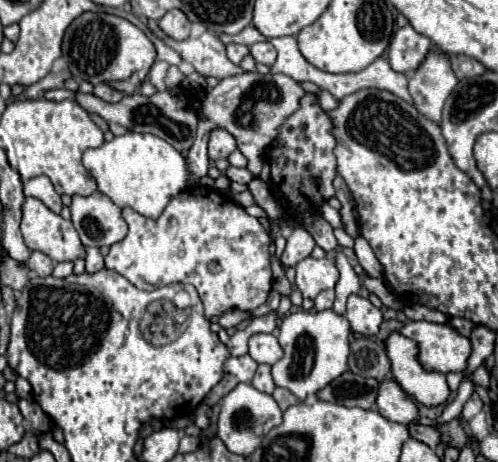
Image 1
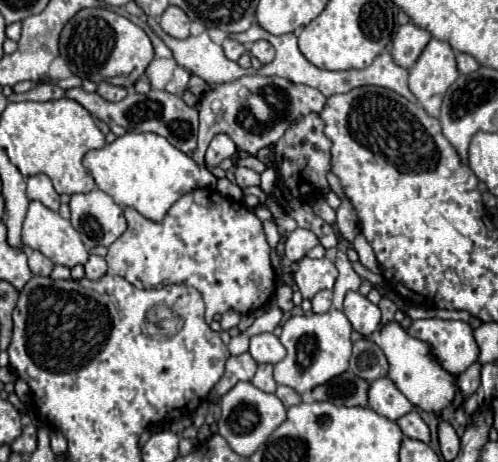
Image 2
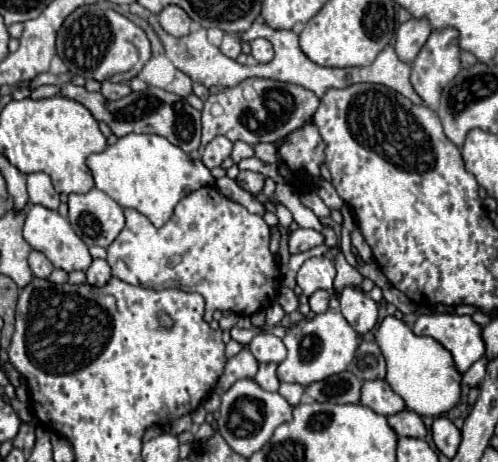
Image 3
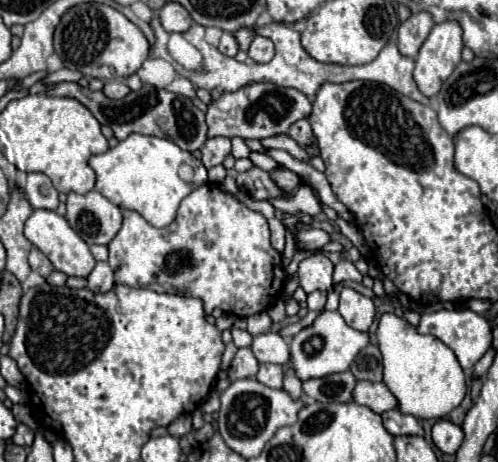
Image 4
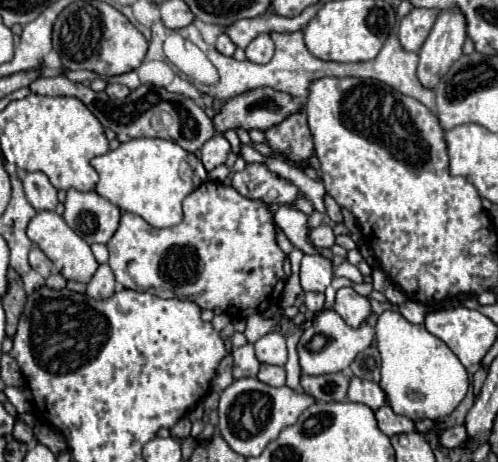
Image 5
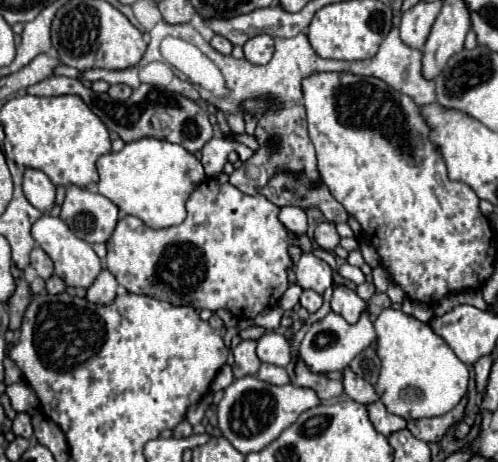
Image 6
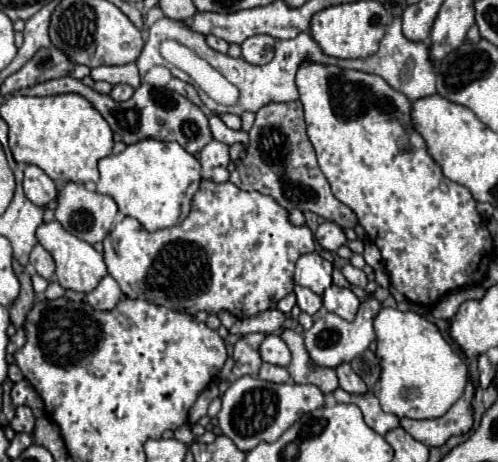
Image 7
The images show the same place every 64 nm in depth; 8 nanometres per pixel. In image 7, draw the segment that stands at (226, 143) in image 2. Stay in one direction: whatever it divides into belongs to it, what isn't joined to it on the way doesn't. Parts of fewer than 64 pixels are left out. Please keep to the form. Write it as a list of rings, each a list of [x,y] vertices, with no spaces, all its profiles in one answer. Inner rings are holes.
[[[212,140],[200,150],[200,166],[202,166],[202,178],[212,182],[226,182],[228,180],[228,144]]]

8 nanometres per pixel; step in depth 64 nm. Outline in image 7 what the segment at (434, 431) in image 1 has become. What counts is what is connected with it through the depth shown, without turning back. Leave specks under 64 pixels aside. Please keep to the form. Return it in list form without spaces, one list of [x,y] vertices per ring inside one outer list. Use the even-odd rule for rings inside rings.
[[[338,388],[338,390],[334,392],[334,398],[336,398],[336,402],[354,402],[354,404],[358,404],[360,410],[362,410],[362,414],[364,414],[366,424],[368,424],[374,432],[378,432],[378,434],[382,434],[382,436],[386,436],[392,428],[398,428],[398,426],[400,426],[400,418],[394,416],[394,414],[386,414],[386,412],[380,408],[378,398],[372,396],[372,392],[368,392],[368,394],[364,394],[364,396],[354,396],[354,394],[348,394],[348,392],[344,392],[342,388]]]

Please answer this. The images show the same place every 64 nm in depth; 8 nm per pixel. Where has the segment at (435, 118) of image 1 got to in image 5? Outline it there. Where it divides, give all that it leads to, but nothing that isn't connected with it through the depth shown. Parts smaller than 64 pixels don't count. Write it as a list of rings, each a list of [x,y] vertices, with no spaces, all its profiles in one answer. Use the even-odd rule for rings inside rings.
[[[456,8],[440,12],[440,16],[436,18],[426,42],[422,44],[422,48],[418,52],[418,58],[420,58],[420,62],[418,62],[418,80],[422,82],[424,88],[428,88],[428,90],[436,88],[436,84],[440,82],[444,72],[448,72],[448,68],[462,56],[464,40],[466,40],[466,20],[464,20],[462,12],[456,10]]]

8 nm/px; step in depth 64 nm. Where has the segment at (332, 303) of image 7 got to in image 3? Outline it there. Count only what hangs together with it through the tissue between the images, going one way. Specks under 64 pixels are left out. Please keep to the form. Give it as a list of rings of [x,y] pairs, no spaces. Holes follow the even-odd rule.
[[[346,288],[340,296],[340,310],[350,326],[358,334],[370,332],[378,322],[378,306],[376,302],[360,290]]]

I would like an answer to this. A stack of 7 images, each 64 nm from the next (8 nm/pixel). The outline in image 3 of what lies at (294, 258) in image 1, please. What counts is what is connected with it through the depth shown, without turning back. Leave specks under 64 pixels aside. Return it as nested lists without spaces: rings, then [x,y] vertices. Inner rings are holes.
[[[298,228],[290,234],[290,242],[288,242],[288,248],[290,248],[290,254],[300,254],[300,252],[306,252],[314,246],[320,246],[324,242],[324,236],[316,230],[306,230],[306,228]]]

